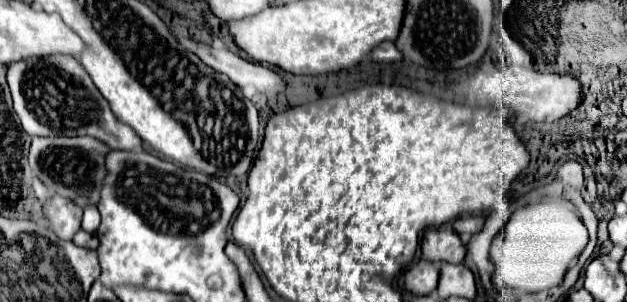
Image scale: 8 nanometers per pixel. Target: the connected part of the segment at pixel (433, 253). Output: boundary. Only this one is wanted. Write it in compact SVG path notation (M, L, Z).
M430 228L422 238L422 260L438 264L452 262L460 264L466 256L458 234L452 228Z

